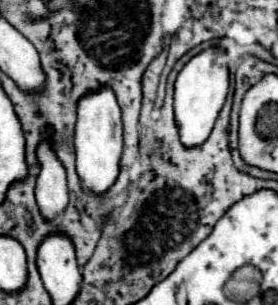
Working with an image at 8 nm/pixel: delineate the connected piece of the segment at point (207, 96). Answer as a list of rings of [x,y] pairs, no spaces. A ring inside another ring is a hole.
[[[219,46],[205,48],[197,56],[193,56],[175,80],[175,120],[179,126],[183,146],[191,148],[203,144],[213,130],[213,124],[219,116],[219,110],[225,104],[229,92],[229,68],[227,60],[221,60],[225,50]]]

